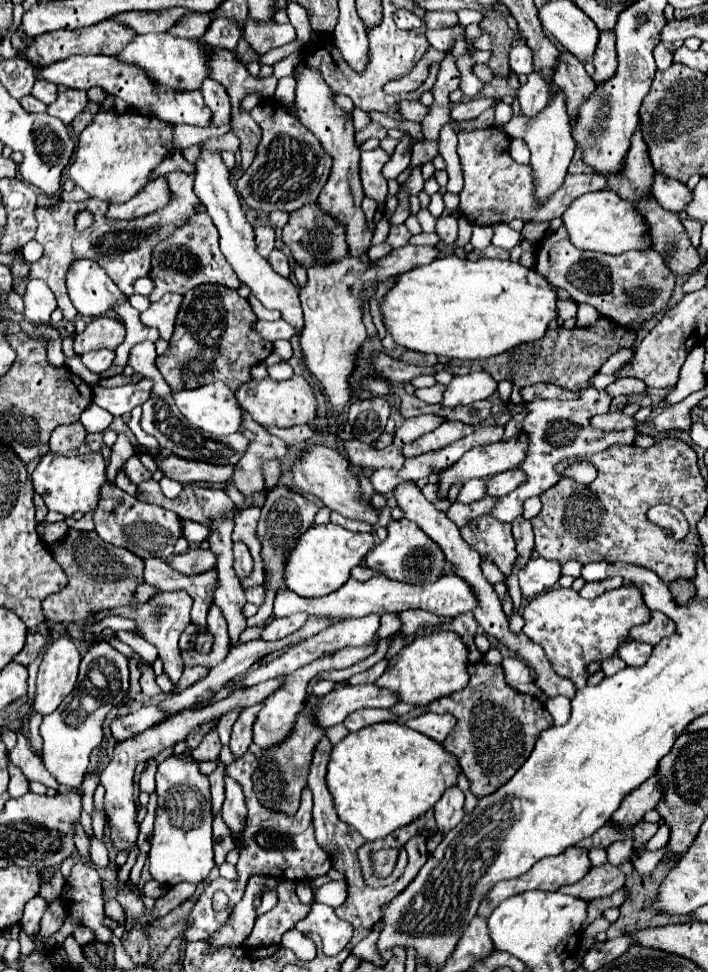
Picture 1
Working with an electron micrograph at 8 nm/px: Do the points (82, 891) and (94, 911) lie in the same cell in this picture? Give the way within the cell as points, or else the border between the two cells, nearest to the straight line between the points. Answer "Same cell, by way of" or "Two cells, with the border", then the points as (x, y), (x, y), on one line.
Same cell, by way of (93, 901)

